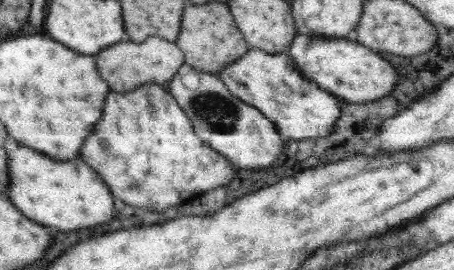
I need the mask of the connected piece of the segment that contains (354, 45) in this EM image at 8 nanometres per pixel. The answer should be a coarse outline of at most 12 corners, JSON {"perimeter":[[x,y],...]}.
{"perimeter":[[297,32],[287,54],[320,90],[373,102],[395,67],[352,36]]}

